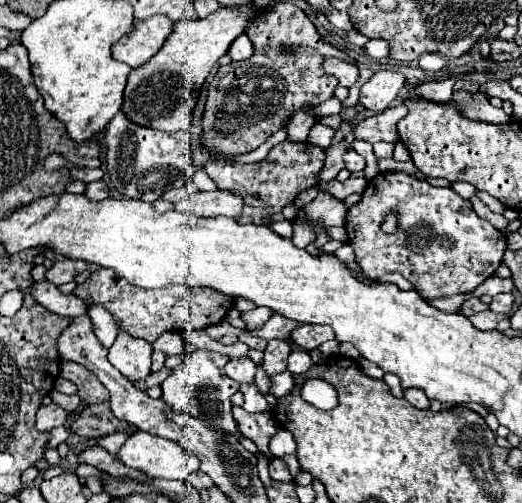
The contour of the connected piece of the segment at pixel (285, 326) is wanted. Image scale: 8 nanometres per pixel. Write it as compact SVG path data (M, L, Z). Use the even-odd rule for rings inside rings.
M274 312L274 314L270 316L270 320L268 320L262 328L258 328L258 330L254 330L254 332L250 332L250 334L258 336L258 338L264 338L264 340L284 340L284 342L290 342L290 344L292 344L290 334L292 334L292 330L296 330L298 326L300 326L300 322L292 322L290 318L286 318L286 316L278 314L278 312Z

